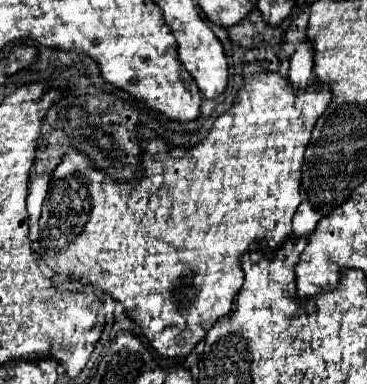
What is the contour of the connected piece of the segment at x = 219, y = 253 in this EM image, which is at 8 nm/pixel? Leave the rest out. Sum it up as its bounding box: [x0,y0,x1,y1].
[37,63,331,357]

